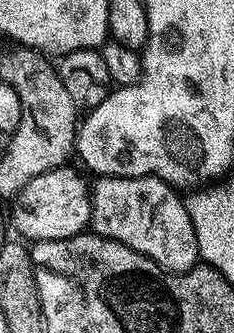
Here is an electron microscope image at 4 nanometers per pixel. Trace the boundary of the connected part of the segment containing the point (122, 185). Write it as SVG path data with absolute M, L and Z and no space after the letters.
M160 177L98 178L91 191L90 228L149 259L169 273L184 273L200 260L197 235L184 198Z

